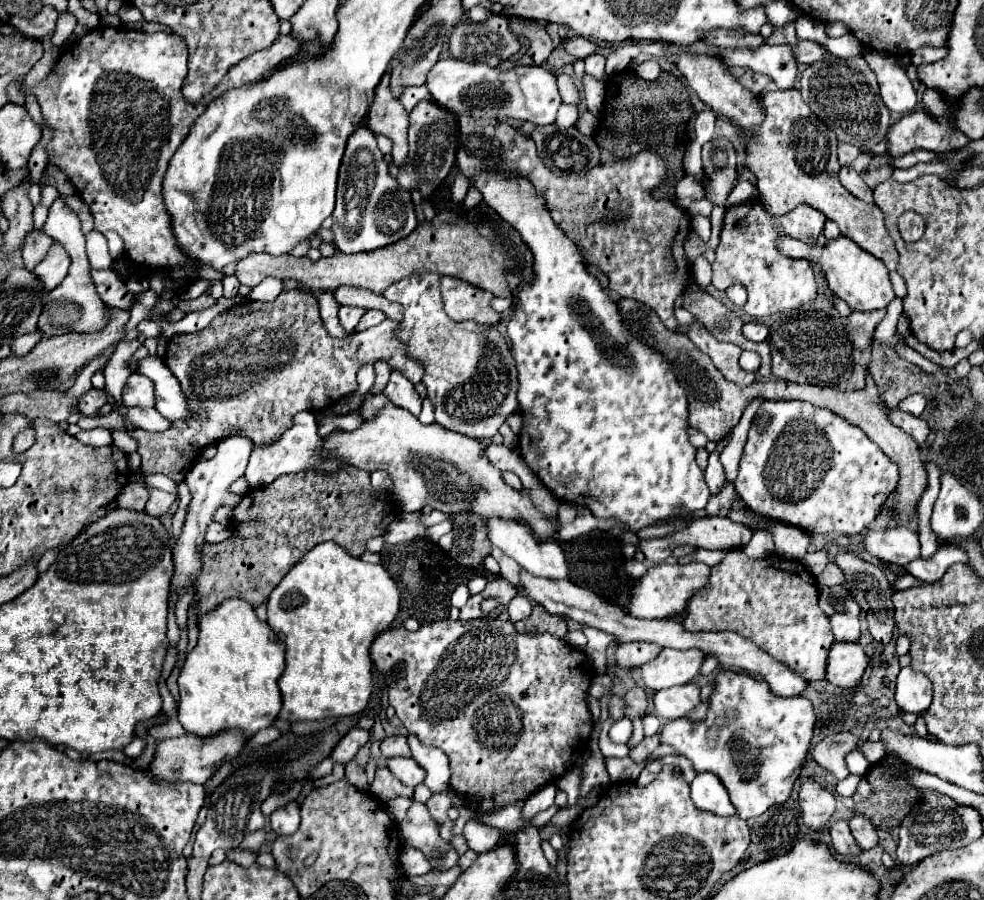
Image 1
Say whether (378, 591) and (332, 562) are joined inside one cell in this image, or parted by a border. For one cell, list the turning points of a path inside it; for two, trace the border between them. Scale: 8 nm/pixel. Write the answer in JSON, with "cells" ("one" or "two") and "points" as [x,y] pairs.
{"cells":"one","points":[[359,568]]}

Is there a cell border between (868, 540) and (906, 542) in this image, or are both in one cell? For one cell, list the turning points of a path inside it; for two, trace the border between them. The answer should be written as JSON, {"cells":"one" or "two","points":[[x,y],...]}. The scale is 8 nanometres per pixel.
{"cells":"one","points":[[895,548]]}

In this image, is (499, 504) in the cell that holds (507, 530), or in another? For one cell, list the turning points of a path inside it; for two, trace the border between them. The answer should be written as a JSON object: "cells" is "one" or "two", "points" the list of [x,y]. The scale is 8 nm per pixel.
{"cells":"two","points":[[484,520],[486,518],[499,518],[520,521],[531,529],[535,539],[539,541],[557,539]]}

